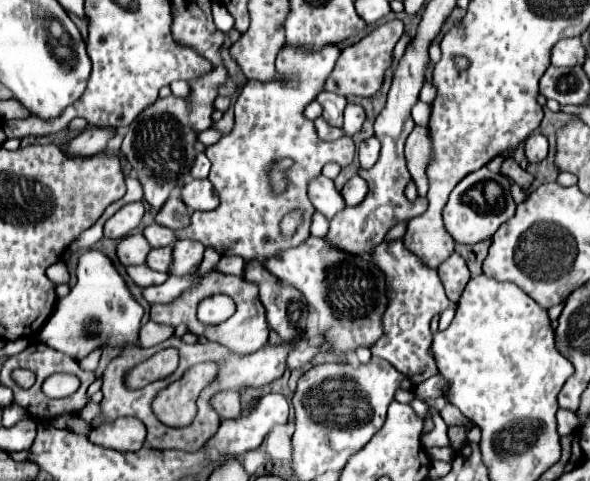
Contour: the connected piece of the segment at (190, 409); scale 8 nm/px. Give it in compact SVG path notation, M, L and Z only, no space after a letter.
M203 363L195 369L187 369L181 379L167 385L159 397L153 399L153 415L169 427L185 427L195 417L195 399L201 389L217 375L215 363Z

